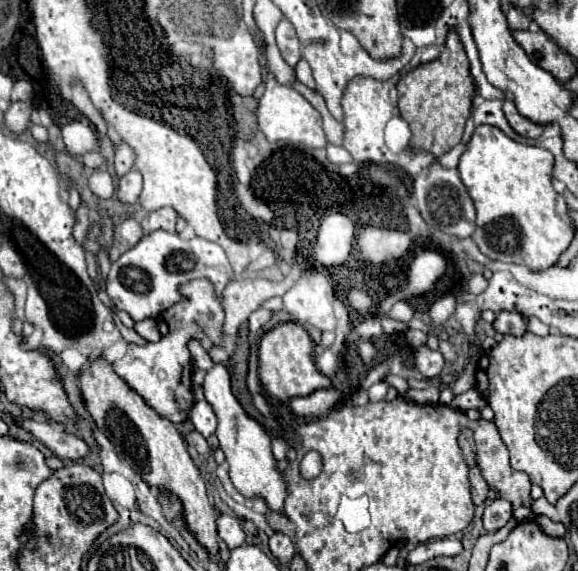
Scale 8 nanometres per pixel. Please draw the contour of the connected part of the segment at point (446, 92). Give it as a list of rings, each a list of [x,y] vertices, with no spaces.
[[[450,29],[440,57],[402,75],[398,83],[398,109],[412,129],[410,145],[420,151],[432,151],[436,157],[458,145],[462,141],[464,125],[470,117],[470,101],[474,101],[476,91],[466,51],[458,41],[458,33]]]

